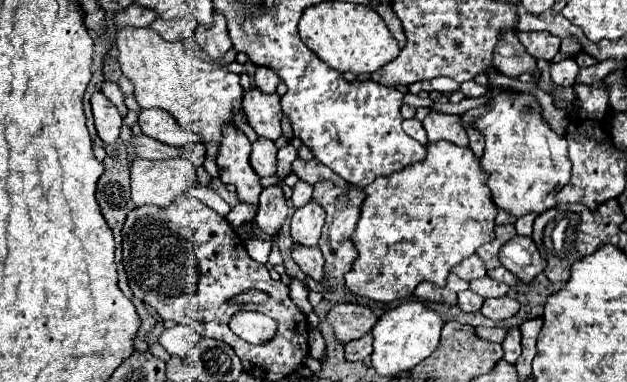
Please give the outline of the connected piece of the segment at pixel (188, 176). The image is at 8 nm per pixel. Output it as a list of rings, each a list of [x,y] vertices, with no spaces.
[[[174,157],[174,159],[162,159],[162,161],[148,161],[148,159],[136,159],[130,167],[132,179],[132,201],[140,205],[156,205],[156,207],[168,207],[172,201],[176,201],[180,195],[188,193],[196,183],[196,169],[186,157]]]

